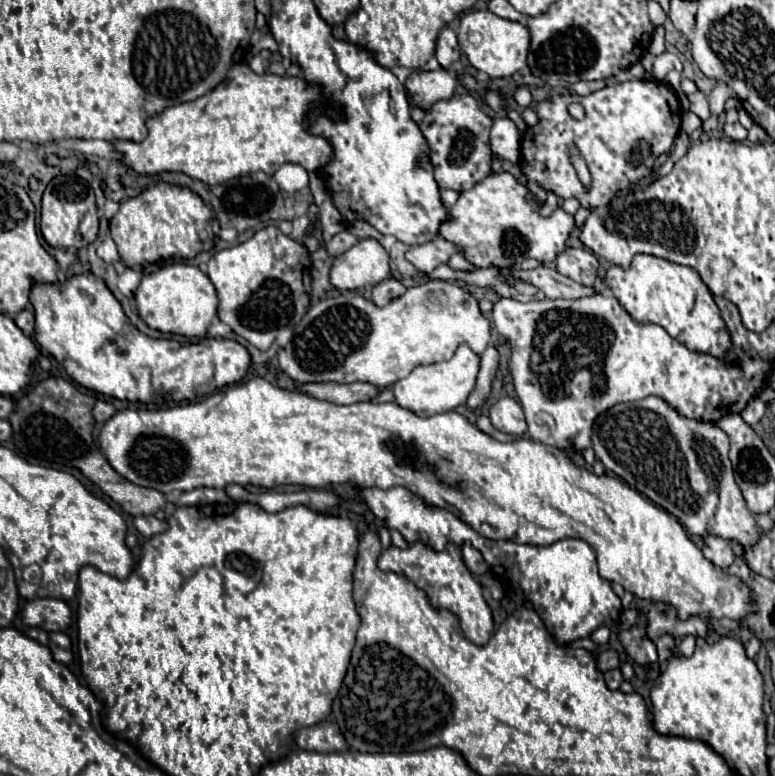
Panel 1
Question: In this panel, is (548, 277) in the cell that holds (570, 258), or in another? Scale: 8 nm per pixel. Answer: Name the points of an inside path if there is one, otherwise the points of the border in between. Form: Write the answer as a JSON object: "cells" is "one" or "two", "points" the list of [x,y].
{"cells":"two","points":[[553,265],[561,275],[565,275],[565,277],[581,283],[581,285],[593,286]]}

